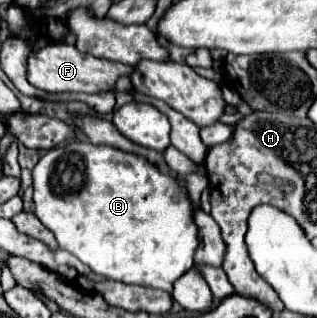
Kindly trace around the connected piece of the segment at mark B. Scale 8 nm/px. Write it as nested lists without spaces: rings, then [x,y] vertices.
[[[74,140],[48,150],[34,166],[32,180],[38,220],[56,236],[58,248],[74,254],[96,274],[170,292],[174,280],[194,266],[198,228],[194,224],[194,204],[182,176],[162,174],[156,164],[138,154]]]

